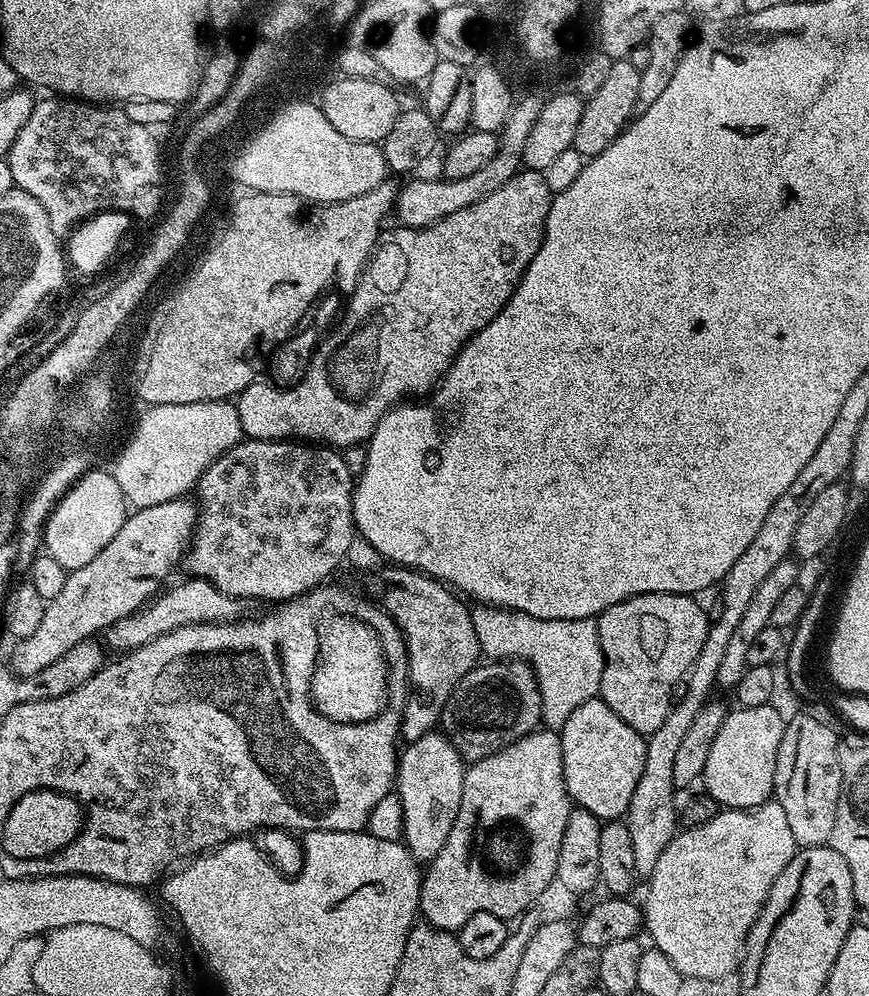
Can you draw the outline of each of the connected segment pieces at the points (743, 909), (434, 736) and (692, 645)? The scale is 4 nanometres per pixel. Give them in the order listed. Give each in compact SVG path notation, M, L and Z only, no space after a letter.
M775 802L756 808L720 810L702 826L677 831L646 880L648 893L642 899L642 924L646 936L648 932L652 939L649 941L670 958L683 977L700 980L731 977L737 971L744 951L744 939L770 894L770 886L774 886L774 878L786 870L797 850L796 839L794 834L790 834L786 822L786 813Z
M440 730L427 732L407 747L405 752L403 749L399 753L394 785L394 791L402 802L402 843L417 862L431 862L438 850L446 846L450 826L454 826L454 818L458 818L466 761Z
M651 592L610 606L596 620L604 655L599 699L604 700L606 706L610 706L610 710L614 710L614 714L618 714L622 722L626 722L626 726L630 726L645 738L652 736L654 730L658 730L658 726L666 722L666 714L674 703L674 693L681 681L691 672L692 664L698 658L698 650L702 650L702 642L706 642L710 619L696 600L699 599L691 595Z

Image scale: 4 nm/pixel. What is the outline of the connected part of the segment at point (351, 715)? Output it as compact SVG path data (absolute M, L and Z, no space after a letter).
M338 622L324 634L324 648L328 652L317 674L319 680L314 686L316 705L313 708L331 721L343 724L360 724L381 715L385 709L386 658L378 654L374 638L360 626Z

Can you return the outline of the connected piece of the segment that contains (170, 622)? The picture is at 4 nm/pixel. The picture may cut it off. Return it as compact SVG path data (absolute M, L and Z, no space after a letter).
M187 578L181 584L176 584L172 589L161 591L147 606L139 612L130 614L118 622L114 622L106 630L108 636L107 647L113 648L116 654L132 652L136 648L154 642L167 632L178 630L182 626L191 624L215 624L217 622L231 622L239 620L245 615L245 605L235 596L222 594L214 585L199 578Z

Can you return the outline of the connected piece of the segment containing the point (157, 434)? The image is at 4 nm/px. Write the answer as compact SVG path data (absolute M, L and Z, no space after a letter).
M229 401L156 404L144 411L132 438L112 466L125 501L135 509L149 508L189 493L201 474L244 436L236 407Z

